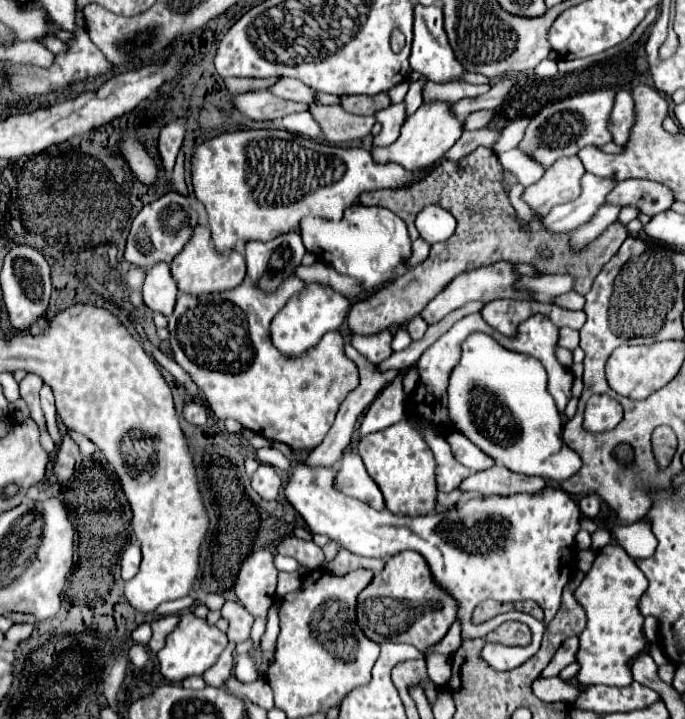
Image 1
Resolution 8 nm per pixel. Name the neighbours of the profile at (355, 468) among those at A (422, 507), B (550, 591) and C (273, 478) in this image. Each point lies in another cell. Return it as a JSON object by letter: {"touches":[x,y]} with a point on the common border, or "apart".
{"A":{"touches":[372,478]},"B":{"touches":[354,497]},"C":"apart"}

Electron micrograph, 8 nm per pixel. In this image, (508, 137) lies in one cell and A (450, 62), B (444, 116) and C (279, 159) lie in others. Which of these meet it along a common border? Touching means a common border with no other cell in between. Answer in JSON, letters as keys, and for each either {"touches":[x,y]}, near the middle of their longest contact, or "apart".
{"A":"apart","B":"apart","C":{"touches":[498,138]}}

